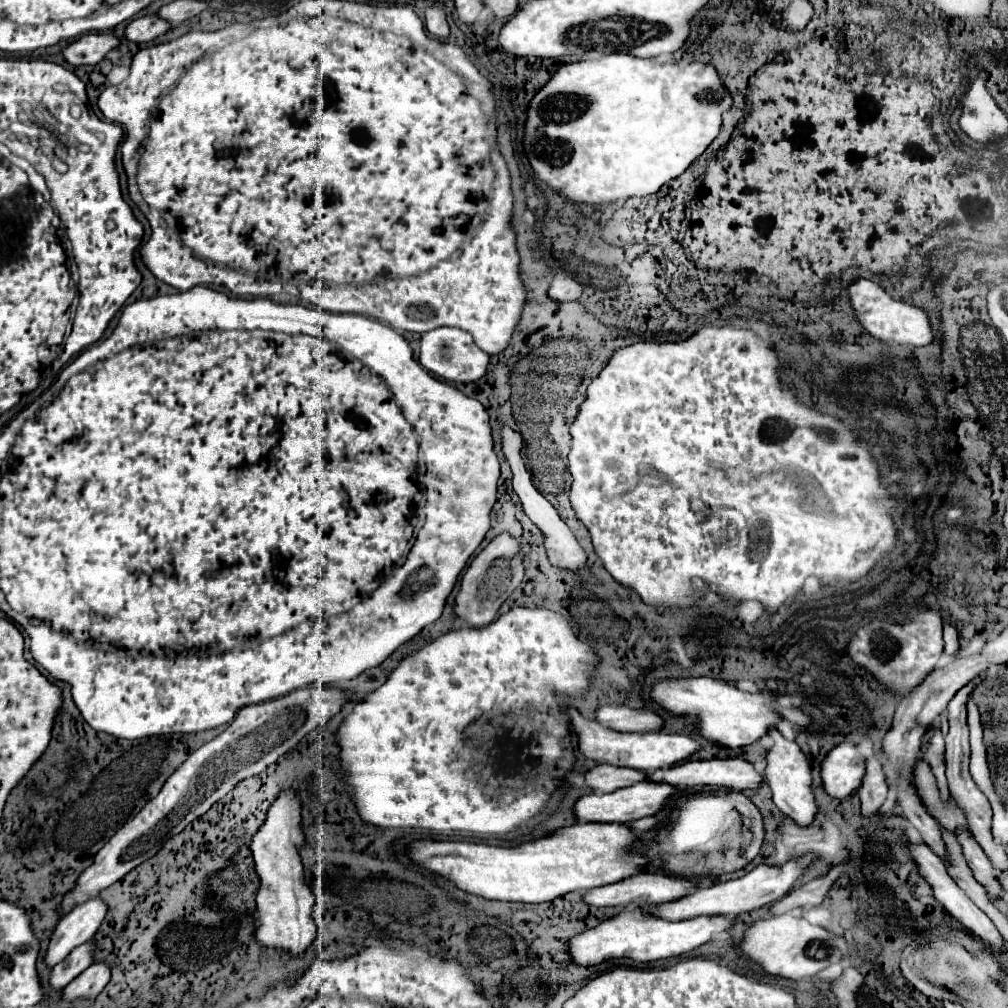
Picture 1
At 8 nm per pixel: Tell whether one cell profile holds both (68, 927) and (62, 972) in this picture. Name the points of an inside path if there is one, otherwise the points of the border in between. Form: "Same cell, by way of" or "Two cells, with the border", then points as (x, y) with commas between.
Two cells, with the border (50, 968), (55, 967), (57, 963), (61, 963), (73, 949), (92, 940)

